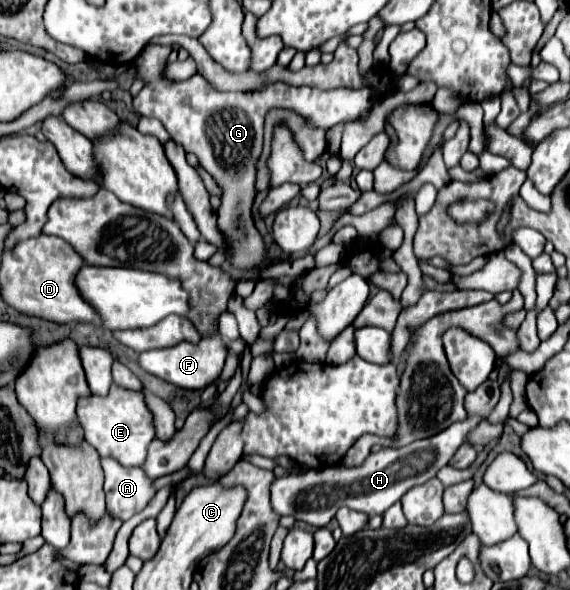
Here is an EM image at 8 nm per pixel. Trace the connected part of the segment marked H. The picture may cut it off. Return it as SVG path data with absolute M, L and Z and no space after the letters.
M469 416L463 422L455 422L455 426L449 426L447 430L431 438L417 440L409 446L401 446L401 448L385 446L377 454L371 454L365 460L365 464L357 468L347 468L343 464L337 464L321 470L309 470L303 474L289 474L289 476L275 478L275 482L271 484L271 506L279 516L293 516L297 522L303 520L317 528L327 526L341 506L347 506L357 512L365 512L369 516L383 514L397 500L401 500L401 496L407 490L435 478L437 472L443 466L447 466L447 462L453 458L459 446L467 442L467 434L485 420L487 418L483 416Z

